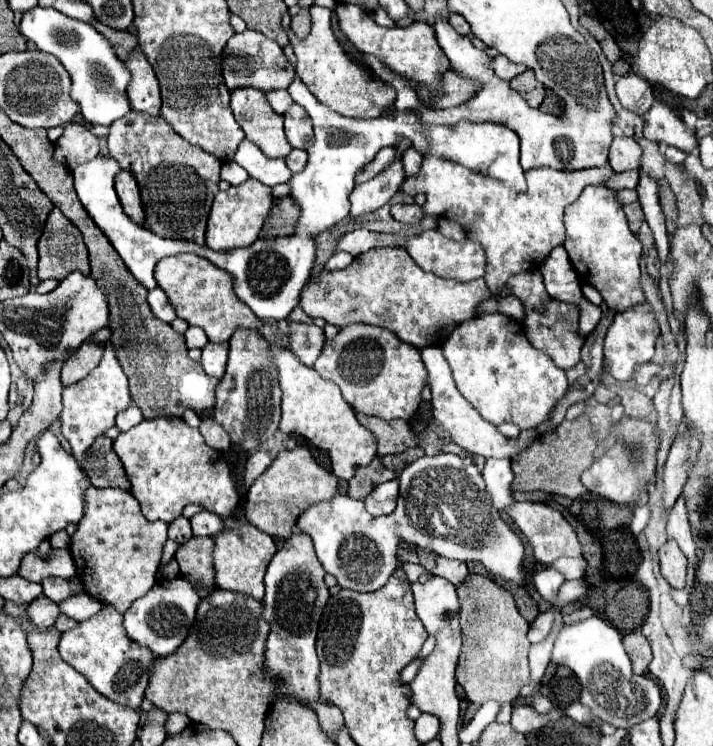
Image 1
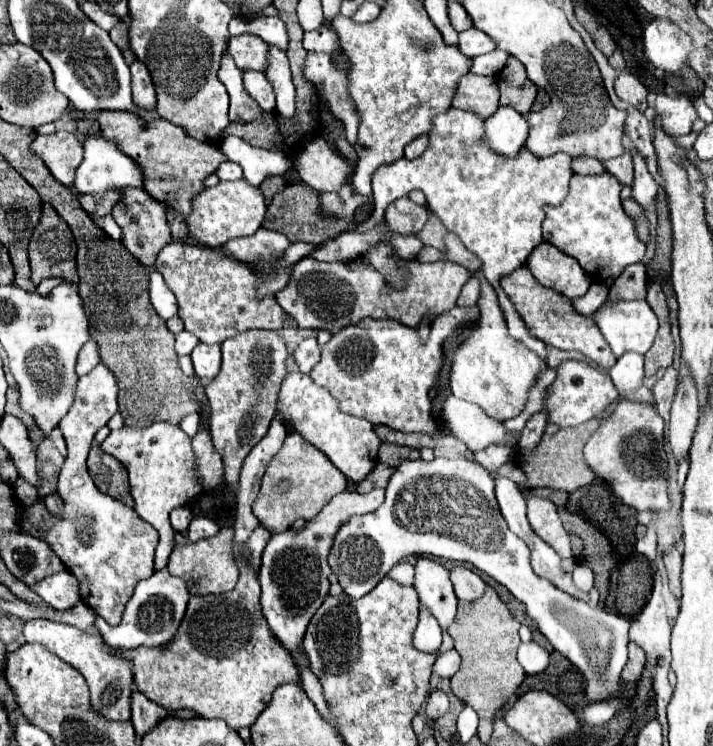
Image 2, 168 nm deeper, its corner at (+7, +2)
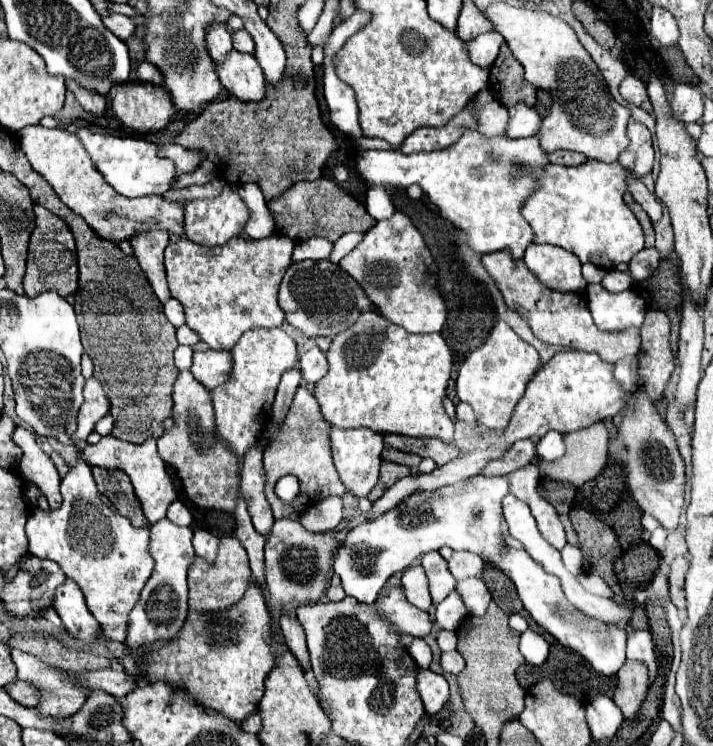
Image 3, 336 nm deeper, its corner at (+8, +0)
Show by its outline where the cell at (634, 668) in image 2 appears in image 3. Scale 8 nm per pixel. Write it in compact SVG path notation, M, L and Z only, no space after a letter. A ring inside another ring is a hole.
M626 661L618 671L614 703L622 709L624 719L632 719L648 693L648 669L642 661Z

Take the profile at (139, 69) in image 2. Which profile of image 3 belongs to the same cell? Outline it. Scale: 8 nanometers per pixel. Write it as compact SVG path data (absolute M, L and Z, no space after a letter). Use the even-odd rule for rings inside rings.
M144 61L138 71L136 71L136 79L144 81L144 83L152 83L152 85L162 85L164 83L164 75L148 61Z

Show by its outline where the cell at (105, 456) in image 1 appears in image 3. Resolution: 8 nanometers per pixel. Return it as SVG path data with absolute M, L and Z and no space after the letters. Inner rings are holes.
M92 467L92 473L96 479L98 491L112 501L112 505L118 509L120 515L128 517L134 527L146 527L148 525L148 521L144 519L140 501L136 499L134 487L132 487L132 483L124 471Z

